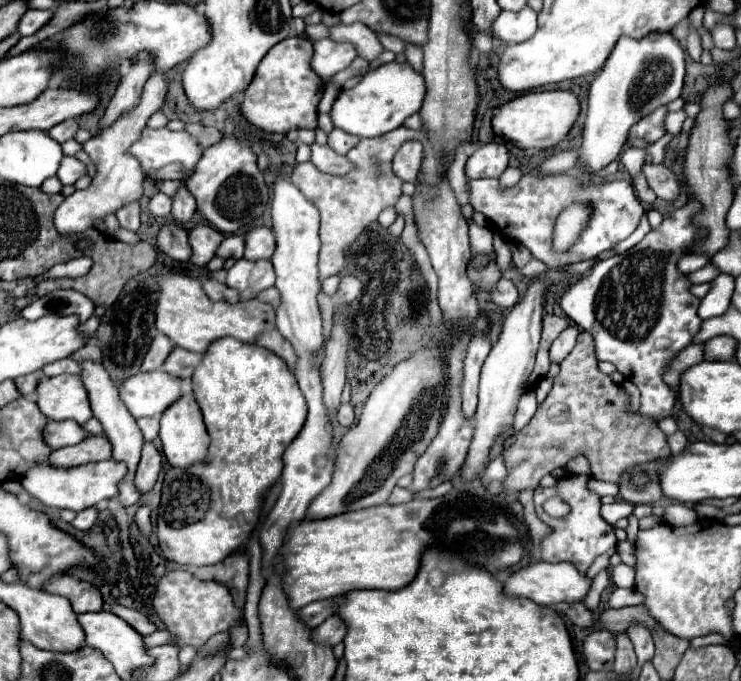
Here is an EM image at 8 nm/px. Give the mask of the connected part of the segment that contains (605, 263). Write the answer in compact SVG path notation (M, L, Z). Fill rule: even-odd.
M687 200L687 204L671 214L671 218L663 220L663 224L649 232L637 246L631 250L599 260L591 272L577 282L573 282L563 294L561 294L561 308L563 312L585 332L589 332L595 340L595 354L597 360L611 362L627 380L631 380L639 392L641 392L641 414L651 418L653 422L659 422L661 418L667 418L673 414L675 406L675 390L669 388L663 382L663 372L671 366L673 358L685 350L693 338L697 336L701 328L701 318L697 316L699 298L695 298L689 292L689 282L685 276L677 270L677 260L685 254L689 246L695 244L697 238L703 238L699 230L693 226L691 218L699 210L699 204L695 200Z

